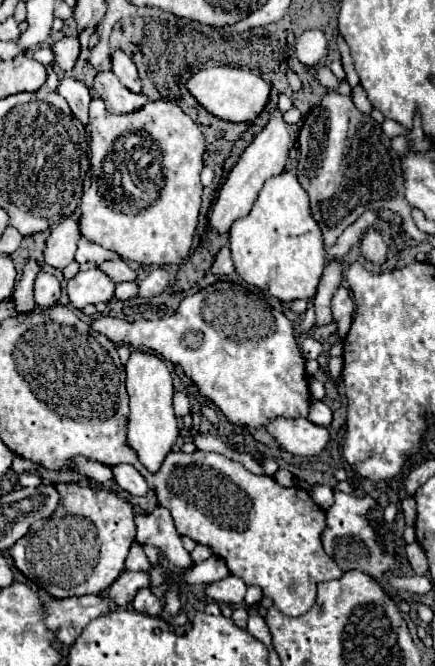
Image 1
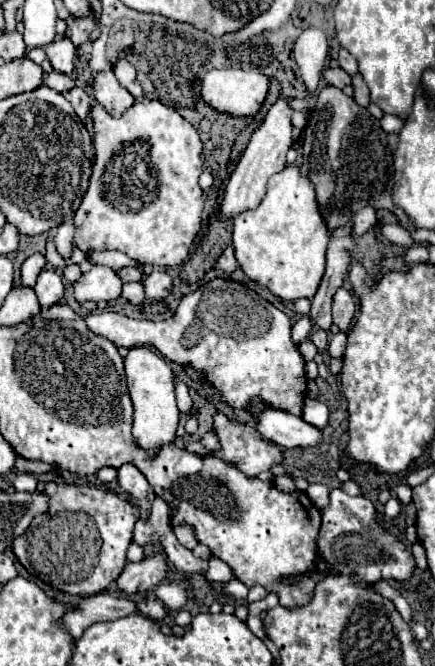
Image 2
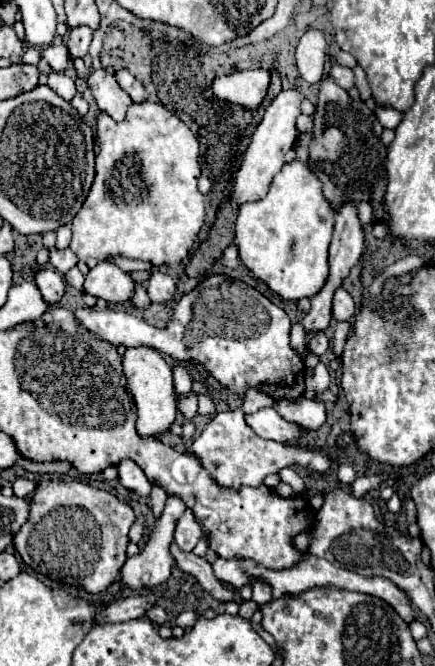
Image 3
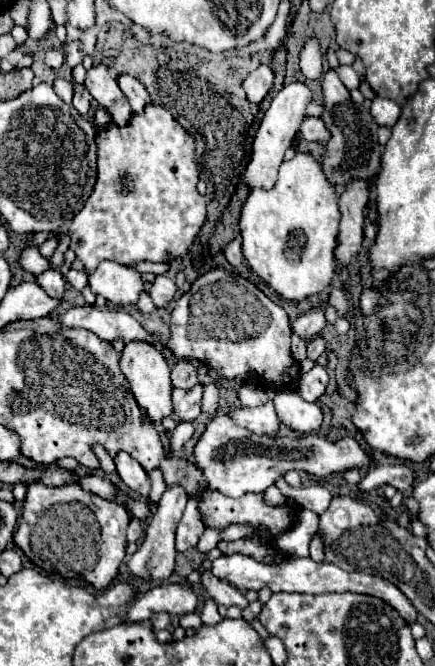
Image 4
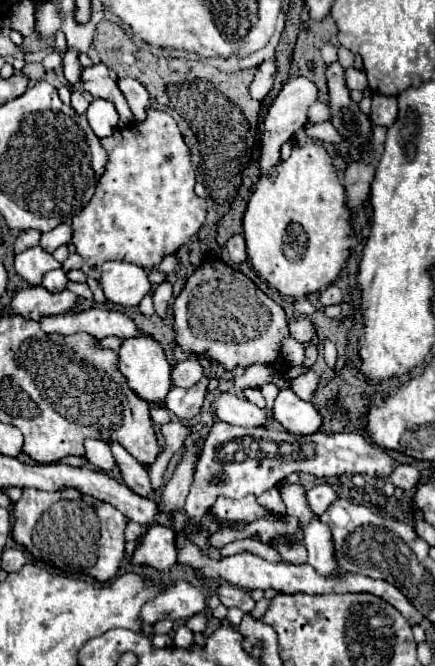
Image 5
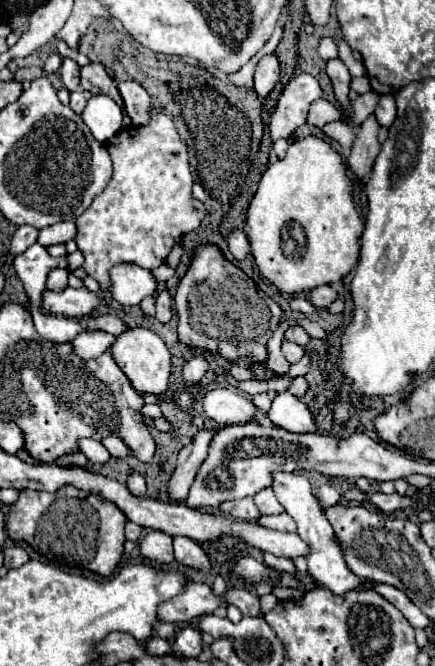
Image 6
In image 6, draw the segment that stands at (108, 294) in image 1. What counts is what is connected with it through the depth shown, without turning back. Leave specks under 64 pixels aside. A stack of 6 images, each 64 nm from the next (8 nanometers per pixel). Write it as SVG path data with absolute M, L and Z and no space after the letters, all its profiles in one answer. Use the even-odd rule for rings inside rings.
M116 264L110 270L112 276L112 296L122 306L140 304L146 296L154 296L158 282L150 270L136 264Z

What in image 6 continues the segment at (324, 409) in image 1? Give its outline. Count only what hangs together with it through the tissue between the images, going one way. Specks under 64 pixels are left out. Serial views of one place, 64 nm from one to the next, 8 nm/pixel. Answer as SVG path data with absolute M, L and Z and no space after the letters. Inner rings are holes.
M280 392L274 398L268 410L268 418L274 426L280 426L288 432L314 432L316 430L314 414L306 408L304 402L300 402L290 392Z

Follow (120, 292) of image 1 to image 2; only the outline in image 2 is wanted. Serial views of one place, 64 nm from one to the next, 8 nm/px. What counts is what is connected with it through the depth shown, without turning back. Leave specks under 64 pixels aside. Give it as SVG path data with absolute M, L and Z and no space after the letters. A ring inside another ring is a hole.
M130 282L130 284L126 284L122 296L124 296L128 302L132 302L132 304L142 304L142 302L146 300L142 282Z

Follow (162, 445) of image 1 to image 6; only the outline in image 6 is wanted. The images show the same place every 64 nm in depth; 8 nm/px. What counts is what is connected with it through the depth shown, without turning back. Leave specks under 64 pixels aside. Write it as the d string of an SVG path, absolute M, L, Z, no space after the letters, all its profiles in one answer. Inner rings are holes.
M128 328L126 332L116 336L108 352L112 354L114 362L120 366L120 370L128 376L128 380L138 392L150 394L166 392L170 378L170 352L158 334L154 334L148 328Z

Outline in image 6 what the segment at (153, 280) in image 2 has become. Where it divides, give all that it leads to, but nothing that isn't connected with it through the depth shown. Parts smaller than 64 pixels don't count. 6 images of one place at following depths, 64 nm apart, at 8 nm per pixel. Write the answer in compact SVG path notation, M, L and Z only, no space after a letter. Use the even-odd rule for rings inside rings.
M162 290L156 296L156 320L166 324L170 322L170 318L172 318L172 298L166 290Z

